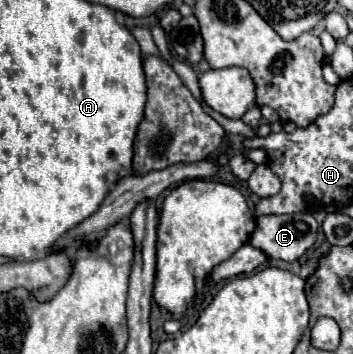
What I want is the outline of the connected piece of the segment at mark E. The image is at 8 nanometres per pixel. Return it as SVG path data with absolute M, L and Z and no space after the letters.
M310 212L300 214L270 214L256 220L250 244L270 258L296 260L316 240L318 224Z

